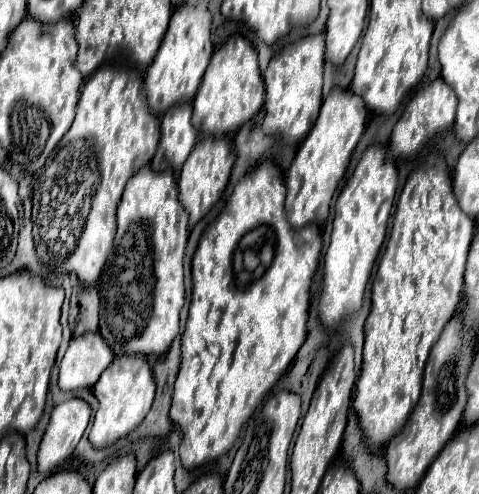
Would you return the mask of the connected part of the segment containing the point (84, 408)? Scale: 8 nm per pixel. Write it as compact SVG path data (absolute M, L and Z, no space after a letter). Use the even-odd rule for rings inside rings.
M80 398L54 406L38 450L38 470L42 474L50 474L52 468L62 464L74 452L88 426L90 414L92 408Z

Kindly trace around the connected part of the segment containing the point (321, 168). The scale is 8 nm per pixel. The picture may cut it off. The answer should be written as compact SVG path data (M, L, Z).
M332 88L330 94L324 98L320 116L314 122L308 136L304 138L304 142L300 144L286 174L286 188L288 188L286 218L294 228L302 228L310 222L316 224L326 222L330 200L348 168L352 150L364 132L366 120L368 120L368 108L362 102L362 98L356 96L354 92Z

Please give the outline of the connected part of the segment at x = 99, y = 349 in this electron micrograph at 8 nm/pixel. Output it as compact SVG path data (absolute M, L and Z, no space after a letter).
M88 332L70 340L60 362L60 390L90 388L108 368L114 354L98 332Z

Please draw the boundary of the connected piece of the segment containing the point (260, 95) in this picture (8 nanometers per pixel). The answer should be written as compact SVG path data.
M230 36L222 48L212 54L210 66L202 78L196 98L192 100L194 114L192 122L198 130L222 136L236 132L244 122L248 122L264 104L264 82L258 70L258 58L252 44L242 36Z

